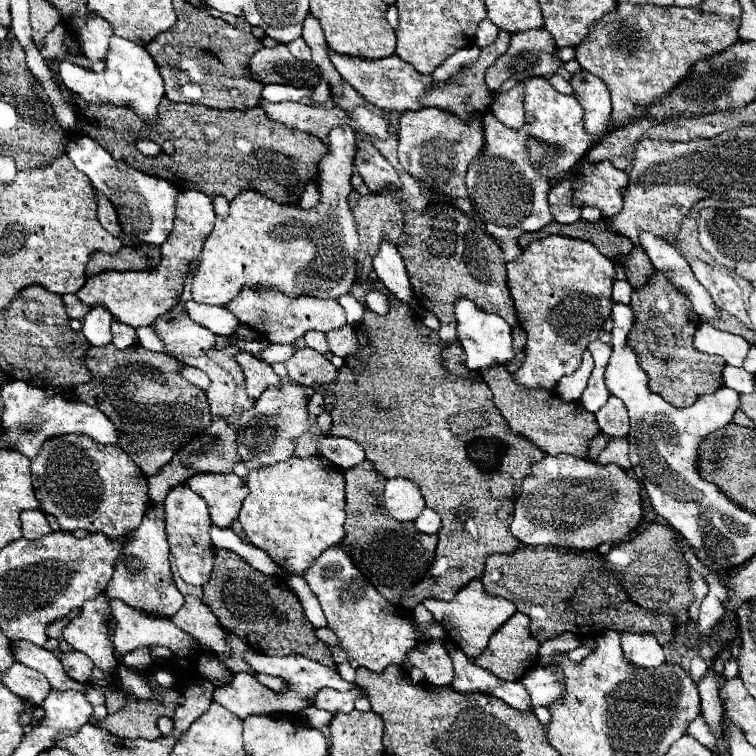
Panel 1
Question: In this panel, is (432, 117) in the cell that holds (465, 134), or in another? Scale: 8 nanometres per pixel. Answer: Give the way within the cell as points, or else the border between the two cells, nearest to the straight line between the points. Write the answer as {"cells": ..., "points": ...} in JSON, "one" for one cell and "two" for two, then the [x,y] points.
{"cells":"one","points":[[461,128]]}

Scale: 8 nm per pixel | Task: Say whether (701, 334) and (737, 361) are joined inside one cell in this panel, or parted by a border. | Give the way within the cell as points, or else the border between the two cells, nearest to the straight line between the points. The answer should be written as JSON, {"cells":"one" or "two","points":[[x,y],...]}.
{"cells":"one","points":[[721,346]]}

